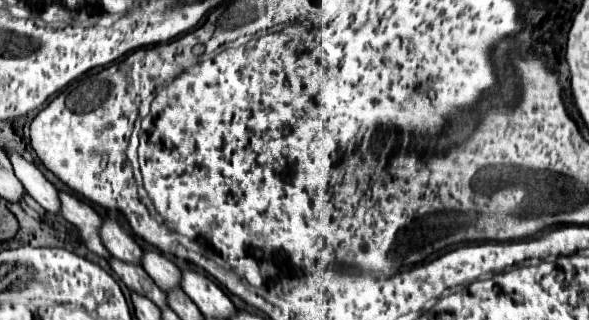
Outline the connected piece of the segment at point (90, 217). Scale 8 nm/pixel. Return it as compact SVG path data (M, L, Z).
M59 190L59 202L61 202L59 214L67 222L71 222L79 228L81 238L87 244L87 248L91 252L107 258L109 252L101 244L101 238L99 238L99 232L97 232L97 228L101 226L101 218L95 212L95 208L91 204L87 204L83 198L79 198L77 194L71 194L71 192L65 192L65 190Z

